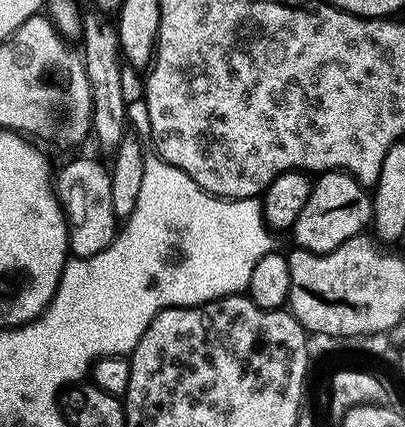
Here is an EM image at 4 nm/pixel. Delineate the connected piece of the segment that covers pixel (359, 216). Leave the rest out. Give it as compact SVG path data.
M326 172L315 177L310 200L306 202L300 213L296 225L292 227L291 239L296 239L295 247L301 252L314 254L330 254L338 250L338 246L346 246L356 236L365 235L372 223L372 196L369 189L360 183L348 172Z

